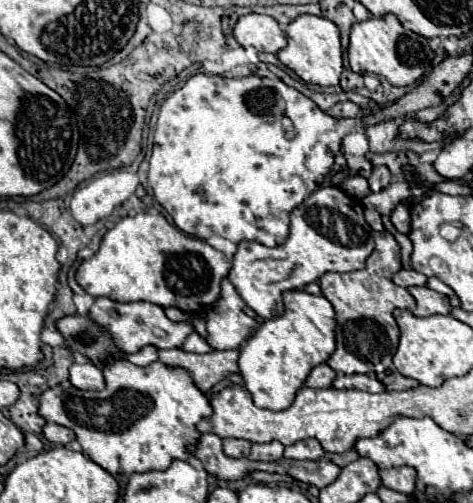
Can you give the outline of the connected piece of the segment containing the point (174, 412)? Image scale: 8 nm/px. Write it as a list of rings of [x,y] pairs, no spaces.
[[[126,359],[102,365],[106,389],[80,391],[70,383],[60,383],[40,395],[38,415],[48,423],[58,423],[76,433],[82,453],[108,473],[132,475],[152,467],[170,467],[172,459],[190,459],[186,445],[200,437],[196,423],[212,415],[206,395],[192,383],[186,369],[168,369],[156,361],[150,367],[132,365]]]

